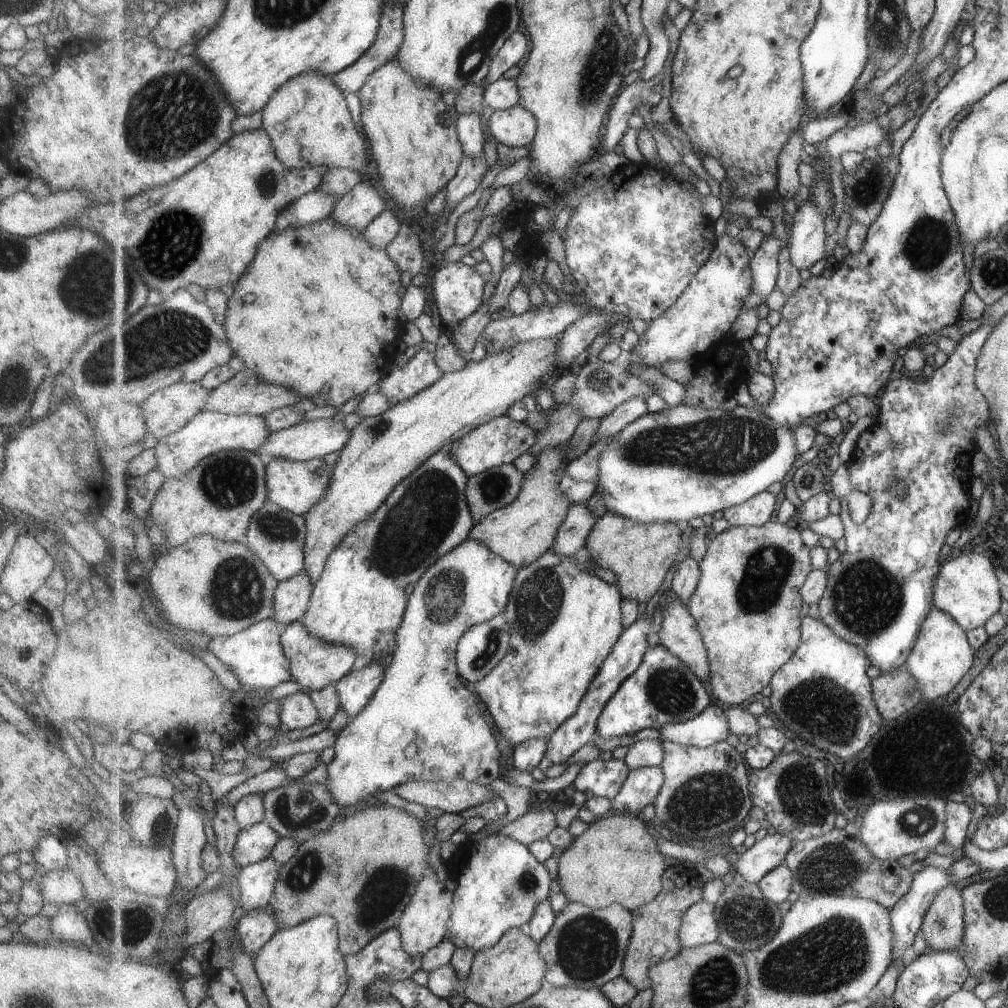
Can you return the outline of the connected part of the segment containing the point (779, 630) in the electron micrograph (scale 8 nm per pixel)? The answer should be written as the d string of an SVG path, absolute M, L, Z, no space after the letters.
M779 522L763 526L732 526L721 534L712 535L711 543L701 560L701 581L688 608L706 642L711 666L708 688L713 698L723 706L737 707L751 696L760 697L765 686L778 674L781 666L794 658L802 644L802 589L814 568L811 549L803 542L801 527L791 528Z

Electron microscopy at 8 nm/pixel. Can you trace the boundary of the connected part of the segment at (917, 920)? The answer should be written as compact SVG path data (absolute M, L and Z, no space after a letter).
M926 866L914 869L915 880L913 880L913 886L909 890L909 894L903 900L899 900L899 904L892 909L891 912L891 924L893 927L893 959L892 962L901 961L900 973L910 965L912 951L912 944L915 942L915 936L921 931L925 914L929 912L931 904L935 902L937 894L941 892L941 888L954 884L951 880L951 874L949 870L945 868L939 868L939 866Z

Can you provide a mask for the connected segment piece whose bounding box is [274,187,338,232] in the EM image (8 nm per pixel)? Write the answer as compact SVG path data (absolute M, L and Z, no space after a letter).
M321 187L317 188L317 190L313 190L313 192L299 198L299 200L295 200L289 208L279 214L274 231L283 232L291 226L301 228L301 226L325 220L335 210L337 202L338 200L333 194L327 194L325 190L321 190Z

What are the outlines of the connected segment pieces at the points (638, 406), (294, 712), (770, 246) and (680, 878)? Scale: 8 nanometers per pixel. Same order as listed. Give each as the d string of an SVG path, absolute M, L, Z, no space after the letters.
M649 396L647 398L633 398L633 400L619 406L611 415L604 417L599 422L599 428L591 444L595 444L599 438L618 434L627 424L631 424L637 418L648 414L647 400L649 400Z
M295 692L281 700L280 725L286 731L310 728L319 721L319 710L310 696Z
M766 236L763 245L751 258L751 264L749 264L753 272L751 290L754 294L761 296L763 301L778 286L779 254L781 254L783 244L779 236Z
M682 862L674 863L663 874L663 884L662 894L658 898L633 913L633 935L623 960L623 976L639 992L652 988L650 971L653 966L675 958L684 950L683 942L679 938L679 928L687 910L703 900L705 883L693 868L690 869Z

